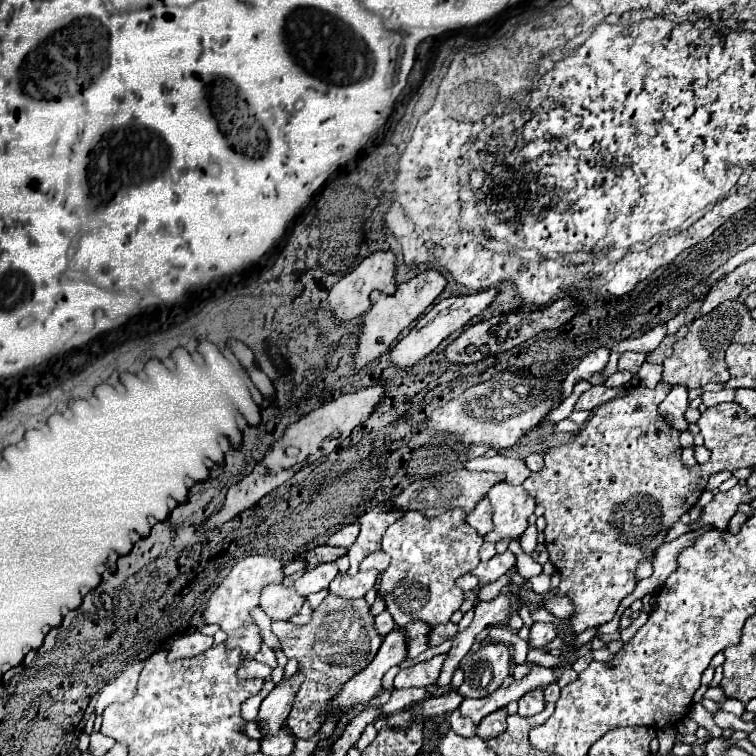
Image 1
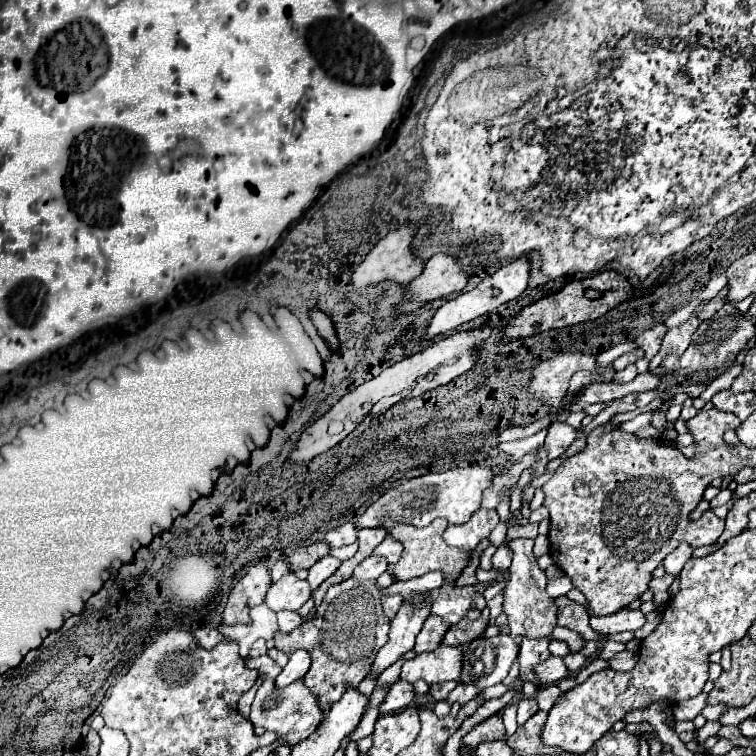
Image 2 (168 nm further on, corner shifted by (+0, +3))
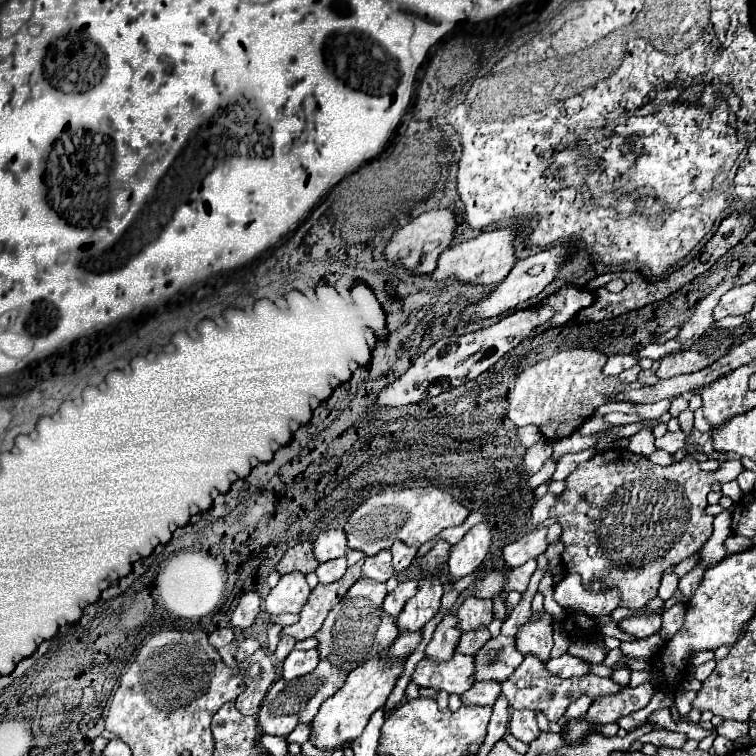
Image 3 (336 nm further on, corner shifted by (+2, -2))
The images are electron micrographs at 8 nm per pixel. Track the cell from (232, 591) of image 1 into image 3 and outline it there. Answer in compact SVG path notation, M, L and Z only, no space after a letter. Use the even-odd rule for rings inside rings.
M251 590L251 592L243 594L239 604L237 604L237 608L235 608L235 612L233 612L233 616L231 616L231 626L241 628L241 630L249 628L253 624L253 620L257 618L259 610L261 610L259 592Z

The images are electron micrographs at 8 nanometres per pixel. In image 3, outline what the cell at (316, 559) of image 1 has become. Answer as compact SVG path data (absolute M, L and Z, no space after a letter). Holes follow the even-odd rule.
M301 542L301 544L289 548L275 568L279 574L289 574L289 572L309 574L309 572L315 572L317 566L319 566L319 562L313 554L313 544Z

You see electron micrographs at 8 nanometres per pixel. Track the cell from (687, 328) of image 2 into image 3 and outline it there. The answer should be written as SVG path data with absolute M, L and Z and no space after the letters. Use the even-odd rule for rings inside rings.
M727 278L727 280L721 282L709 296L705 296L705 298L697 304L695 314L679 328L679 334L677 334L677 338L675 338L675 340L681 344L679 350L689 348L689 346L713 324L711 312L713 312L715 304L719 302L719 298L721 298L729 288L733 288L733 282L735 282L735 280L737 280L737 278Z

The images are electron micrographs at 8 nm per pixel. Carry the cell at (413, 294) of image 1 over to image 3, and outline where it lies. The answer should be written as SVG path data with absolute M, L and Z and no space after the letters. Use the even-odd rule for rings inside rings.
M503 228L503 230L483 232L475 240L467 240L463 244L447 248L439 258L437 268L431 274L431 280L457 278L459 282L465 282L465 284L499 284L515 264L513 236L515 236L515 230Z

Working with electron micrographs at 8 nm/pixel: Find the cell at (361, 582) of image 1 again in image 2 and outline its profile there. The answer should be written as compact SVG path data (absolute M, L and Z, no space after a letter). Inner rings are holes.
M371 555L355 567L353 577L357 577L357 579L377 579L385 571L387 571L387 559Z

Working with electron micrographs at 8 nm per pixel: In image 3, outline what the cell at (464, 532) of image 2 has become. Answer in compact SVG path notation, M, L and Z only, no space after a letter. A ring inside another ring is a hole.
M487 522L475 524L457 544L451 546L449 554L449 580L459 580L465 574L473 572L485 558L489 546L491 546L493 532L489 530Z

